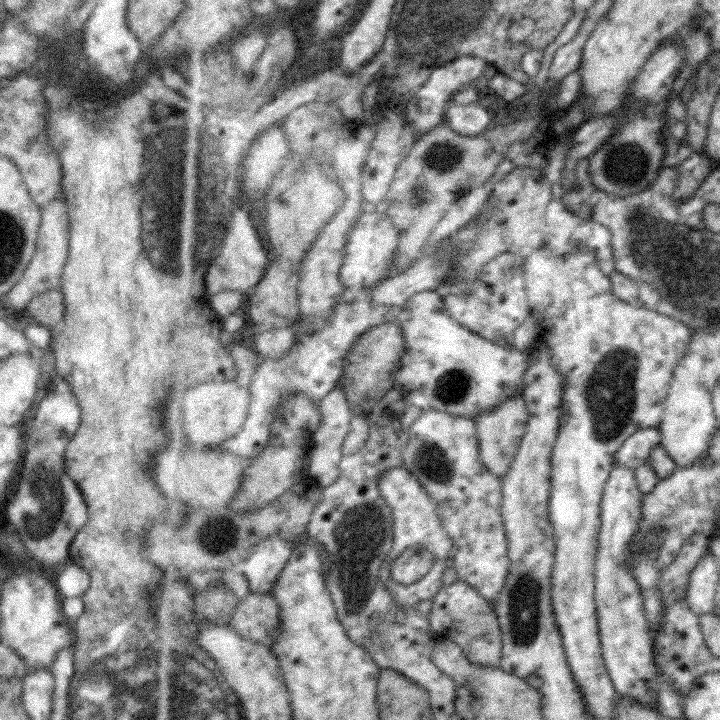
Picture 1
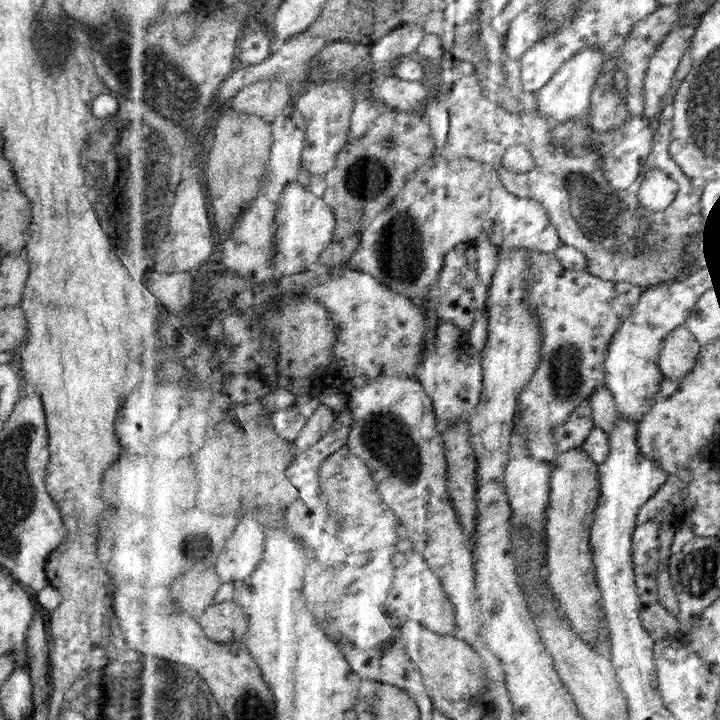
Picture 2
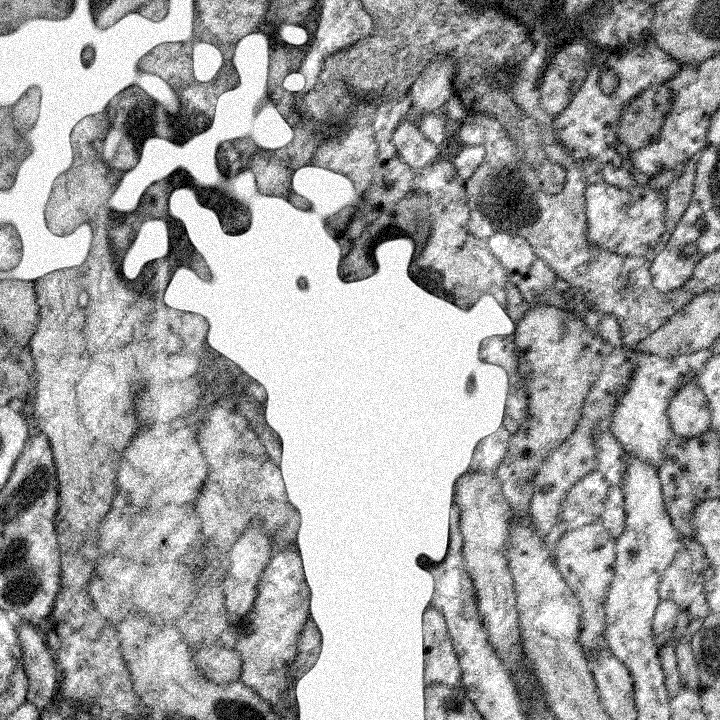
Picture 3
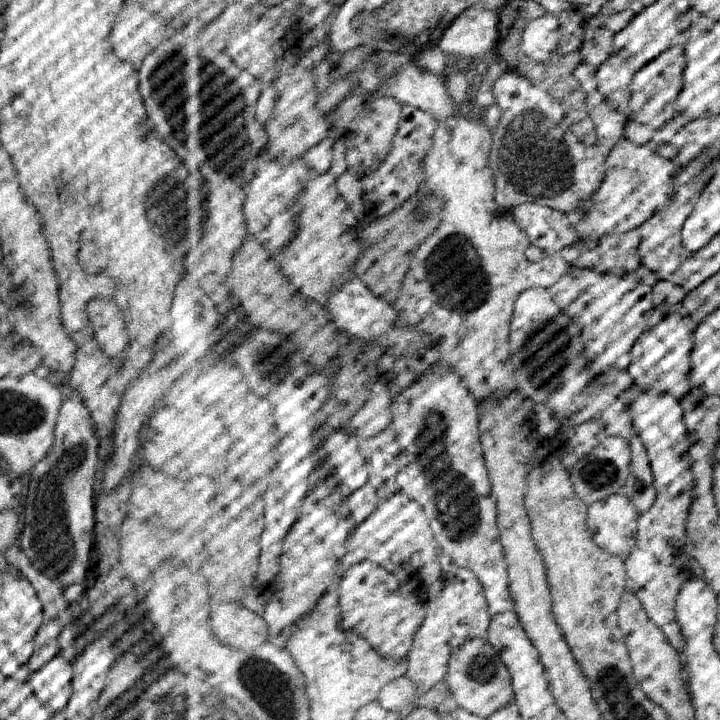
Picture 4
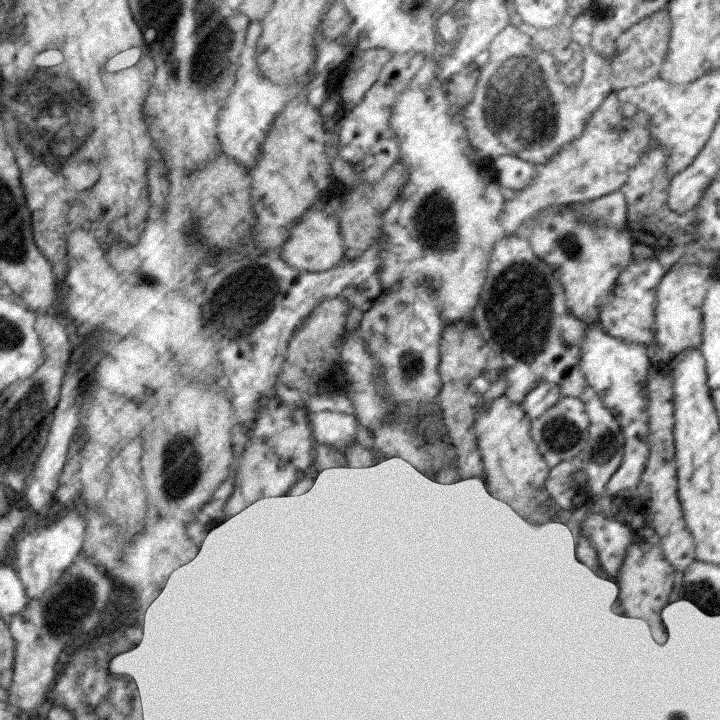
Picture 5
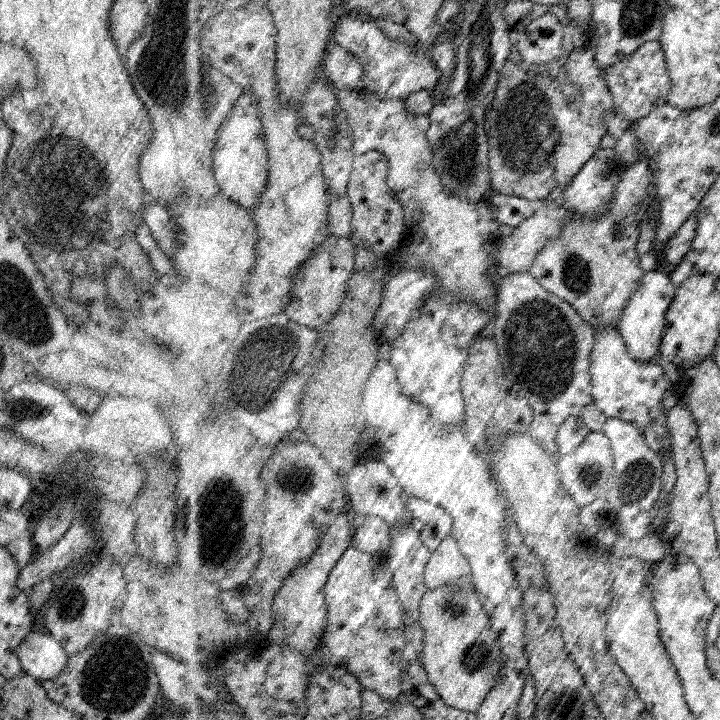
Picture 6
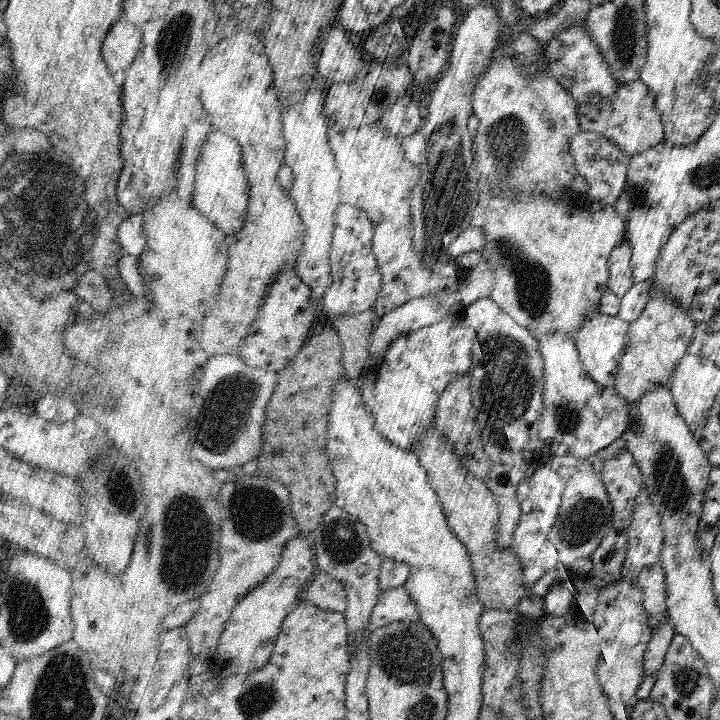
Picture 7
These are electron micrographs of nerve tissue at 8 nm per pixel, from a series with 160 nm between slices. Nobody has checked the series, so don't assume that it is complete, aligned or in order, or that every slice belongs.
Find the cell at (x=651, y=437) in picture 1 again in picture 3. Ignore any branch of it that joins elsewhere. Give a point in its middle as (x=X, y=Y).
(x=585, y=504)

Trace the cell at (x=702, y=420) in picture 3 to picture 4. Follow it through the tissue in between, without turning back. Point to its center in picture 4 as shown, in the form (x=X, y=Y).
(x=715, y=364)

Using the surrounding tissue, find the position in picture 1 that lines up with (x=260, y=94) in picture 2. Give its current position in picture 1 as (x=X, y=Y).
(x=317, y=106)

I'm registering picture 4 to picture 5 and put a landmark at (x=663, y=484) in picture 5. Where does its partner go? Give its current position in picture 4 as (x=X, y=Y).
(x=700, y=516)

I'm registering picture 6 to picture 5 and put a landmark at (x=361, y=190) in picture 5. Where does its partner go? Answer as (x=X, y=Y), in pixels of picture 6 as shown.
(x=378, y=244)

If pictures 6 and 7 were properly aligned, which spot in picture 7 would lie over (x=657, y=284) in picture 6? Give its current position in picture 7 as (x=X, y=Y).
(x=627, y=328)

